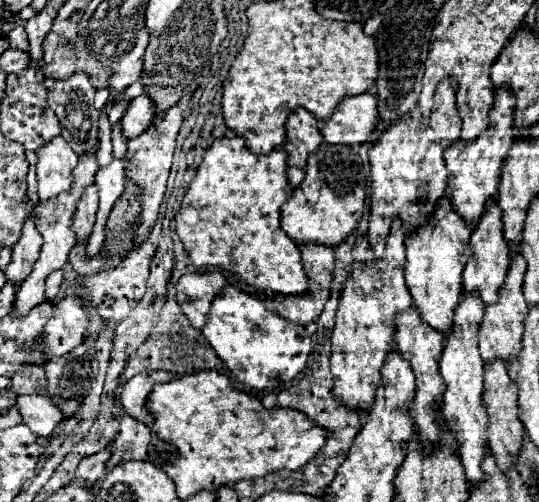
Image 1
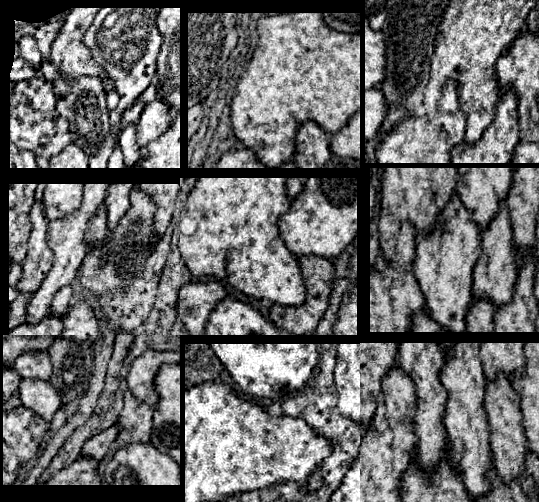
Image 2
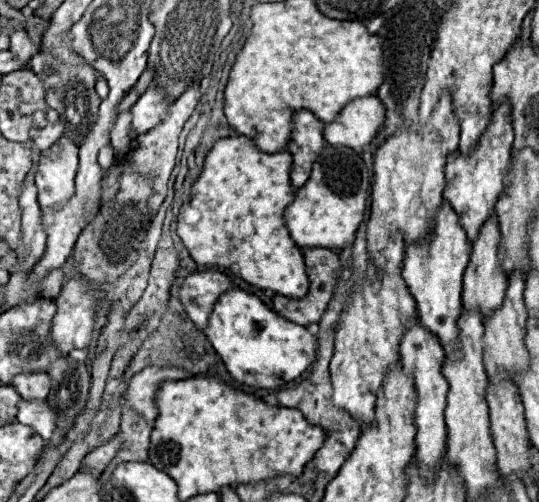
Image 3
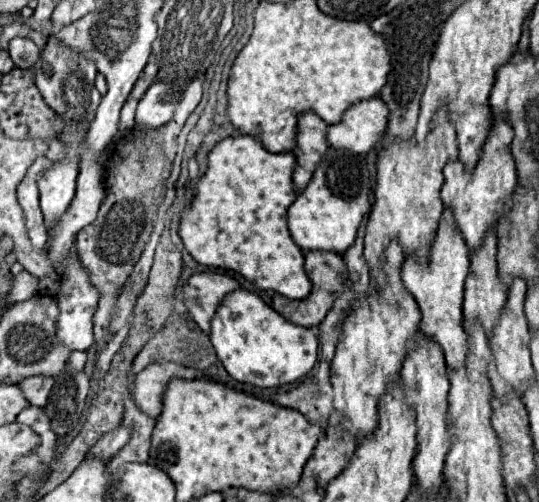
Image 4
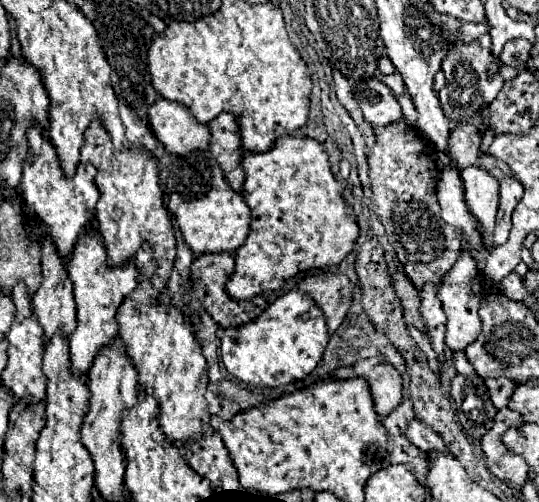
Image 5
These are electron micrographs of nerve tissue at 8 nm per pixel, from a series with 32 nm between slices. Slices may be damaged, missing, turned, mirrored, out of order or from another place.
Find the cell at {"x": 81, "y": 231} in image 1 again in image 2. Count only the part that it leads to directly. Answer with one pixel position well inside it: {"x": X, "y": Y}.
{"x": 98, "y": 225}

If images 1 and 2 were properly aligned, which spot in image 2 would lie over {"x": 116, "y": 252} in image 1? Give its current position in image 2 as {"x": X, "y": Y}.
{"x": 124, "y": 268}

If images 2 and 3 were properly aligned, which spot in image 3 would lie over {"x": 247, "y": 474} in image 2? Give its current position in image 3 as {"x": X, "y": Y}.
{"x": 243, "y": 465}

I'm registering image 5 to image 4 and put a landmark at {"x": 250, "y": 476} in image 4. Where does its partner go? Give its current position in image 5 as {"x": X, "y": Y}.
{"x": 288, "y": 476}

